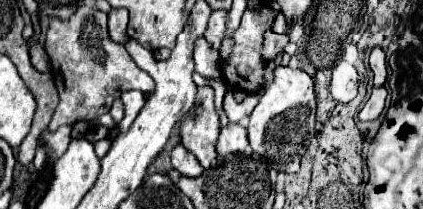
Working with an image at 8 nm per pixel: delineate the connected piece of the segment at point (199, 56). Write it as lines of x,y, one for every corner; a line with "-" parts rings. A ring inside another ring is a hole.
199,40
193,48
195,70
205,78
221,78
221,56
215,48
211,48
205,40

